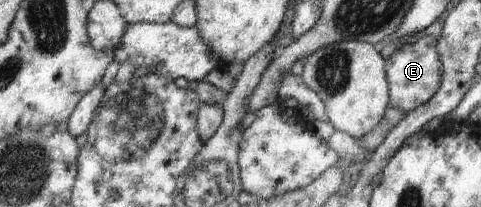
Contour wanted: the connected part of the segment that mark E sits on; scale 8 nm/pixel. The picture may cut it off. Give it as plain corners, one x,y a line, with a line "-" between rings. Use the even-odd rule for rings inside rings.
428,35
415,44
400,44
392,55
385,60
390,107
410,112
426,104
438,92
442,80
442,65
435,46
436,38

